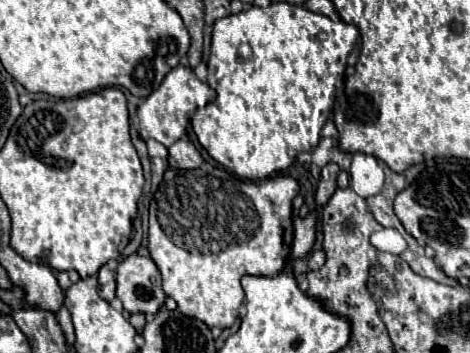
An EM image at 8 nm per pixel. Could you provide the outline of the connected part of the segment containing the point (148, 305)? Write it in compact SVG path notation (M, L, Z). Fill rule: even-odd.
M130 255L116 269L116 297L128 313L156 315L164 305L160 271L150 257Z

